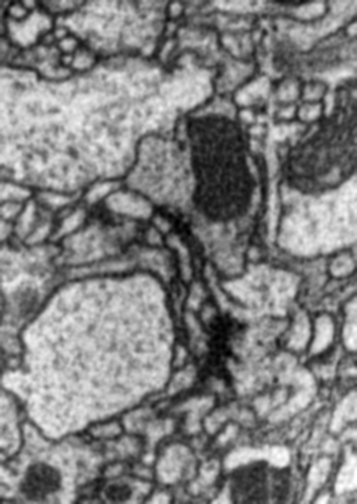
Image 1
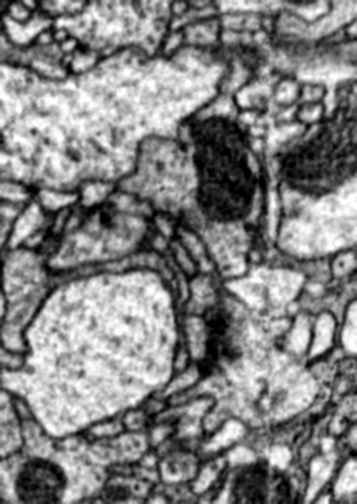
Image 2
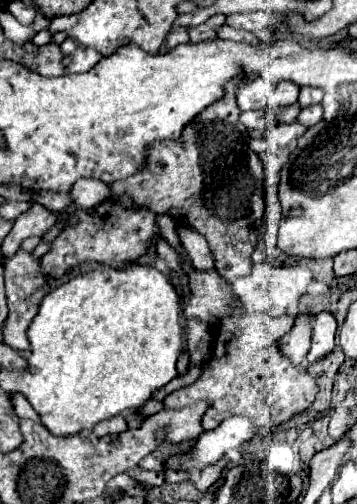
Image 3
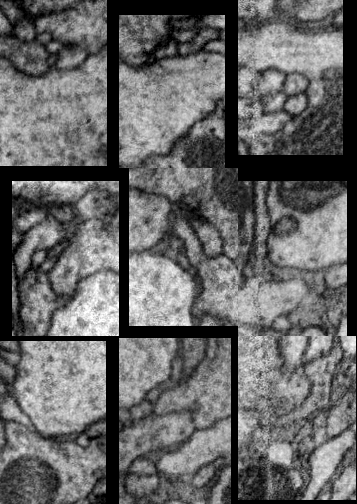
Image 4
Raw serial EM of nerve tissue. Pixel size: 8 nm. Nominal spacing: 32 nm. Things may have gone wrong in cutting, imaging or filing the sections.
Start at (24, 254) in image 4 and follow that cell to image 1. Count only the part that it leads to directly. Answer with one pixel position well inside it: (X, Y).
(23, 226)

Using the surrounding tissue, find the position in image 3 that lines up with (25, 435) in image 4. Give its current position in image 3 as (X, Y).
(39, 431)

